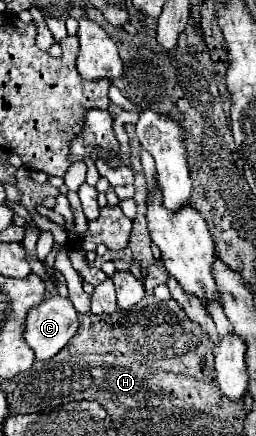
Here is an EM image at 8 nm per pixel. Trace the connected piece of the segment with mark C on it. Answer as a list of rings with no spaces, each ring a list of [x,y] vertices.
[[[54,295],[28,311],[24,339],[36,359],[54,357],[78,331],[78,315],[70,299]]]

